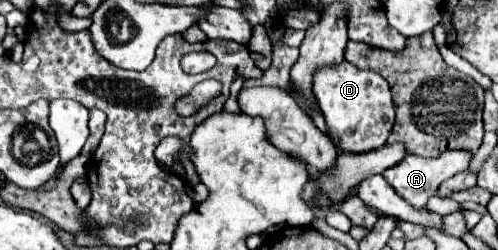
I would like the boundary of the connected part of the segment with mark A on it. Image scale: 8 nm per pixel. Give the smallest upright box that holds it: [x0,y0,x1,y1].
[383,149,471,209]

